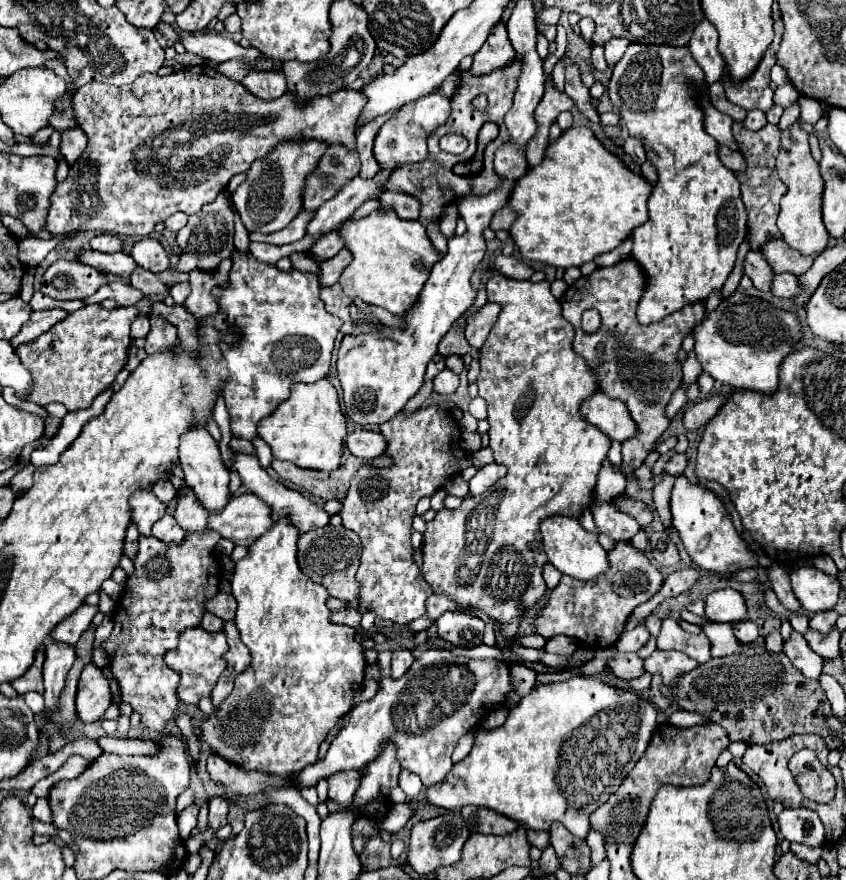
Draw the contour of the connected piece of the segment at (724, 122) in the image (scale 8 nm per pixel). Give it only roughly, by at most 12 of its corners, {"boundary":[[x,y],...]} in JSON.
{"boundary":[[702,95],[706,109],[704,129],[728,149],[738,145],[732,135],[732,119],[712,109],[708,95]]}

